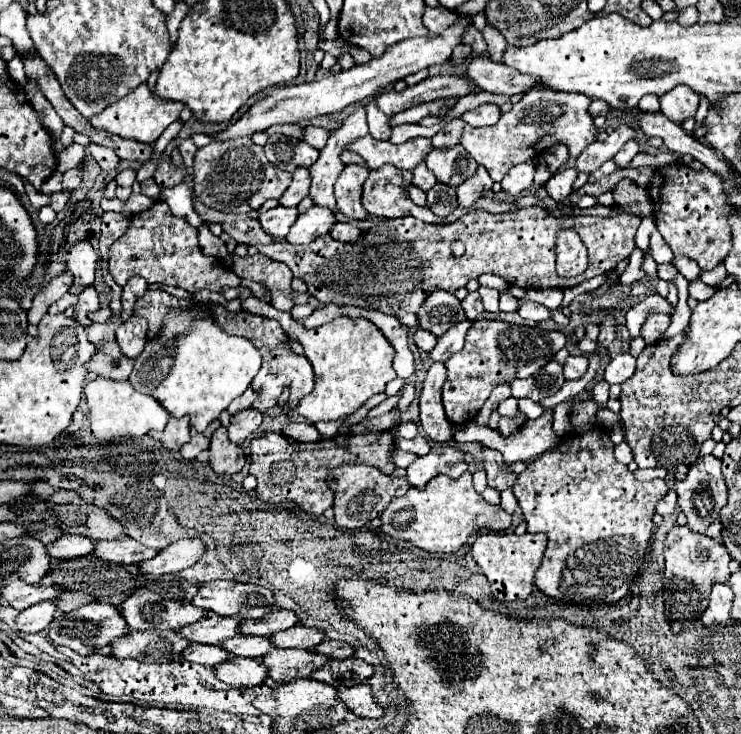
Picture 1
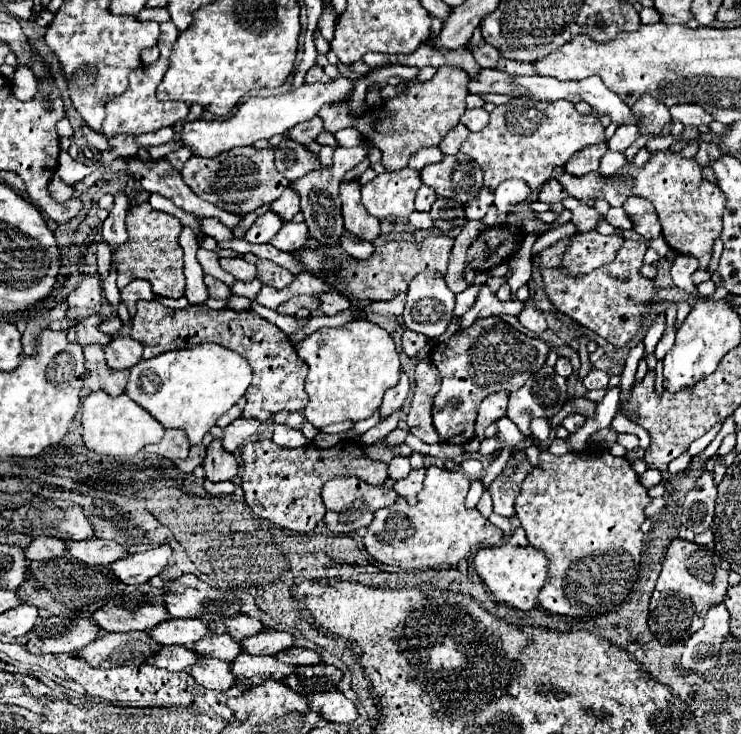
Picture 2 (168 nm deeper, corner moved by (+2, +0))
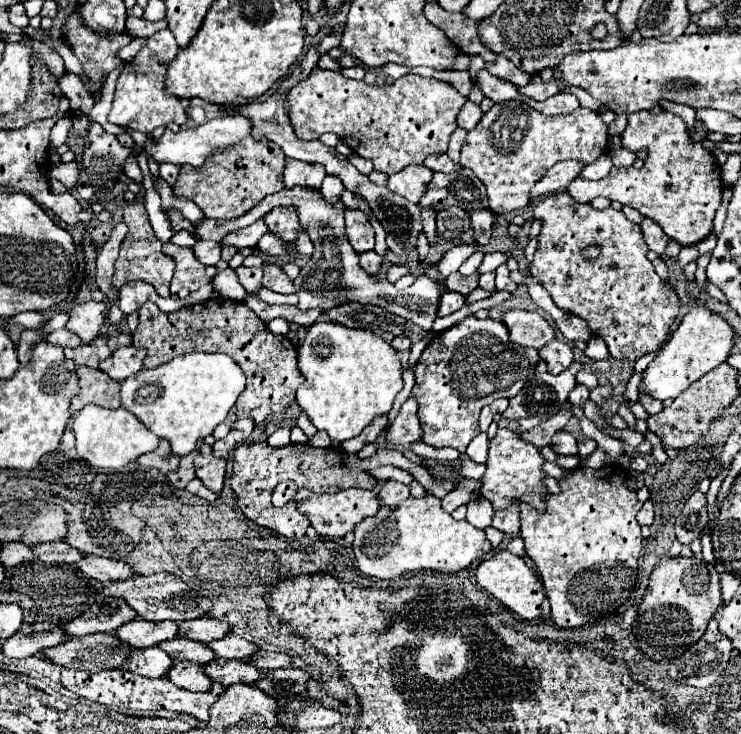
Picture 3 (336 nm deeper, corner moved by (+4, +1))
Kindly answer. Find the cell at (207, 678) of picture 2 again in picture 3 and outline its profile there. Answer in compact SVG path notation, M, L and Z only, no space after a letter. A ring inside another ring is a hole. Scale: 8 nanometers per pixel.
M187 661L173 663L167 673L167 679L175 687L187 689L187 691L209 691L211 689L211 681L207 679L207 675L203 675L203 669Z

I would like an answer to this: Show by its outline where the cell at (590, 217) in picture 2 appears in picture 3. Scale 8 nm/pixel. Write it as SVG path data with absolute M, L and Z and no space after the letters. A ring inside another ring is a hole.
M569 193L545 197L539 205L535 205L533 213L534 218L541 221L541 233L535 259L529 271L549 291L555 305L563 311L569 311L585 319L589 329L607 343L611 357L619 361L633 363L647 353L657 353L671 337L669 329L679 315L679 299L673 287L655 273L651 261L645 257L649 249L643 241L639 225L631 223L621 211L613 207L597 211L591 205L575 203L575 199ZM587 245L597 245L601 249L599 257L585 259L581 252Z

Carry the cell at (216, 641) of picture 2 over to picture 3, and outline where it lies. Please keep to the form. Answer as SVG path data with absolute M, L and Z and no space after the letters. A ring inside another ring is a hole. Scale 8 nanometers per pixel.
M177 637L177 639L171 639L171 641L163 641L163 643L159 643L159 649L167 651L167 655L173 661L185 659L185 661L193 661L197 665L203 665L203 663L209 663L209 659L215 659L211 655L211 651L207 651L207 645L189 641L185 637Z

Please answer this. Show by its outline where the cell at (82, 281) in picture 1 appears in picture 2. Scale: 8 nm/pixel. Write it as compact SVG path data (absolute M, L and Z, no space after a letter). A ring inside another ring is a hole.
M87 274L83 276L83 280L79 282L79 286L67 296L67 318L79 320L87 314L93 312L93 308L97 308L101 304L101 278L99 274Z

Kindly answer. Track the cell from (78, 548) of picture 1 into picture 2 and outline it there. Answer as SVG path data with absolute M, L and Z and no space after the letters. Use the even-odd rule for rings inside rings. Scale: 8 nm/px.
M37 536L29 548L25 548L25 554L29 556L29 560L39 560L39 562L47 562L53 558L61 558L65 556L69 550L65 540L57 540L53 536Z

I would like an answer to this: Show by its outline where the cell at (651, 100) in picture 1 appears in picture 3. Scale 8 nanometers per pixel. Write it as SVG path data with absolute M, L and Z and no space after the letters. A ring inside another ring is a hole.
M637 111L629 117L629 129L621 135L623 147L647 149L647 159L641 169L613 167L607 177L587 181L577 177L569 183L569 195L579 203L589 203L595 197L607 197L621 205L631 205L641 215L653 219L663 233L679 245L695 245L713 229L713 217L721 205L721 167L701 143L693 143L685 121L669 111L657 115ZM627 135L627 139L625 139ZM627 141L627 145L625 145Z

